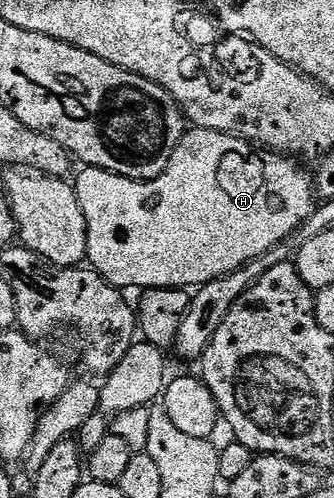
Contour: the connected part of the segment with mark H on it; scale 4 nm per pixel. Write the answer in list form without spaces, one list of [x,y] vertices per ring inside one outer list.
[[[193,127],[175,145],[167,169],[154,179],[128,179],[82,166],[73,188],[87,221],[88,266],[118,289],[196,289],[230,275],[291,237],[313,211],[315,179],[297,163],[296,158],[267,151],[237,135]]]

